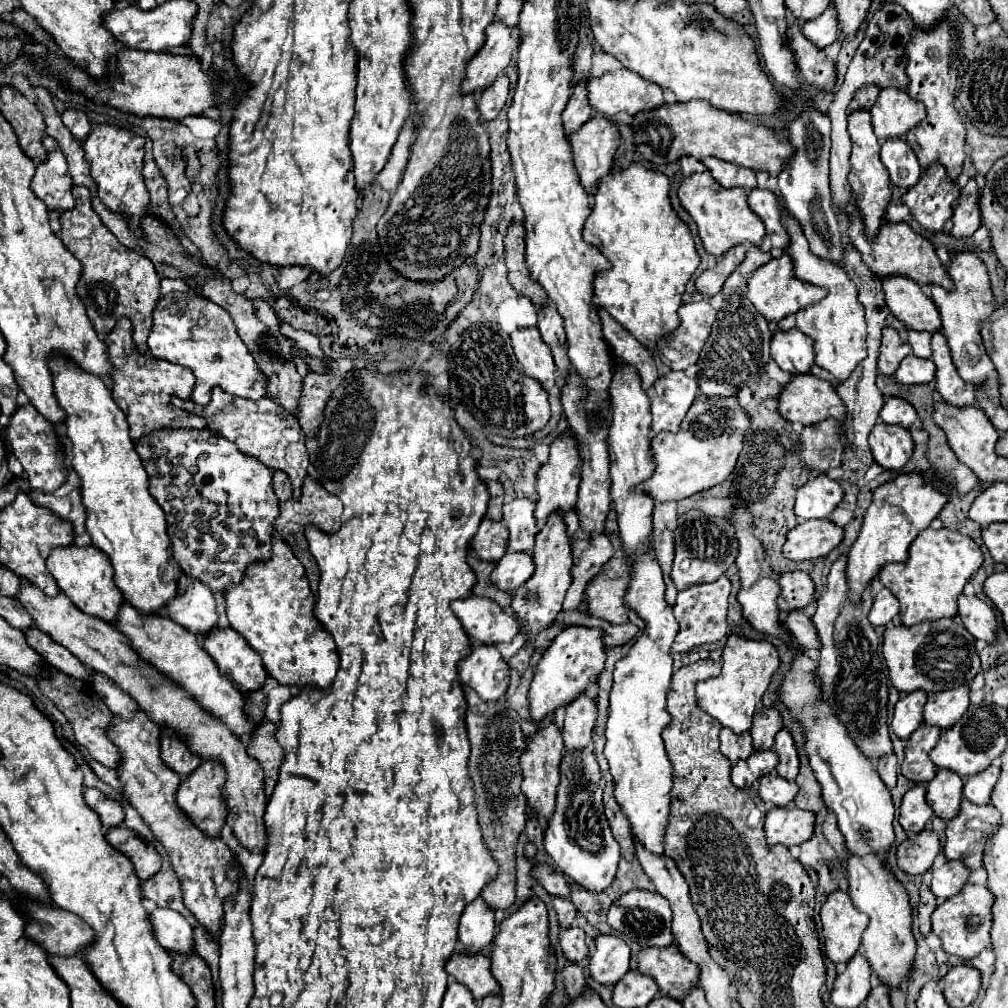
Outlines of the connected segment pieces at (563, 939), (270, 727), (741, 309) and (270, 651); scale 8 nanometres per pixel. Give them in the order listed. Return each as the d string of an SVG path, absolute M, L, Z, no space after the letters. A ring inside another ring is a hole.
M577 926L563 928L559 934L559 942L561 942L563 954L573 962L581 962L589 952L589 948L585 944L585 932Z
M263 720L259 724L259 728L253 732L253 736L249 740L247 754L257 758L259 764L263 766L263 772L265 772L265 794L267 794L267 798L271 798L273 788L277 784L279 766L283 762L283 748L275 740L275 724L273 722Z
M739 244L739 246L729 248L721 256L721 260L717 262L715 268L705 270L695 280L695 288L705 296L715 296L723 288L721 290L723 304L717 312L717 320L713 324L711 336L701 350L701 358L697 360L697 366L699 366L697 382L699 382L699 390L705 396L737 394L741 390L741 386L753 384L761 376L763 366L769 360L769 342L771 342L773 334L769 332L767 320L761 314L757 314L757 310L753 308L753 304L747 298L747 280L749 280L751 272L755 268L767 264L769 260L771 260L769 252L763 252L757 246L751 246L747 250L745 244Z
M273 538L273 556L265 562L251 562L243 582L229 584L225 590L225 612L229 624L261 656L267 674L287 686L327 688L339 668L333 636L315 618L315 596L309 588L305 568L293 550Z

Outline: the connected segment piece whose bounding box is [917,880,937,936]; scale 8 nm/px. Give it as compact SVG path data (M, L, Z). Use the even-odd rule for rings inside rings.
M927 880L921 884L921 902L919 902L919 928L923 936L931 934L931 914L937 906L937 898L933 898Z

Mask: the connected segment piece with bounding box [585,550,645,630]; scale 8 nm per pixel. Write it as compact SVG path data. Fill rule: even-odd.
M617 550L609 562L603 564L603 568L591 578L585 590L585 604L589 616L605 618L609 624L627 624L633 622L643 630L641 618L633 614L623 604L623 594L627 590L629 582L629 564L623 554L623 550Z

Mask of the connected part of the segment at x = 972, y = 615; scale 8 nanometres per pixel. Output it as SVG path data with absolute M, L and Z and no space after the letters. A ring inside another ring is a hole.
M961 596L959 598L959 616L965 628L977 638L987 642L989 646L997 642L997 618L989 604L979 600L977 596Z

